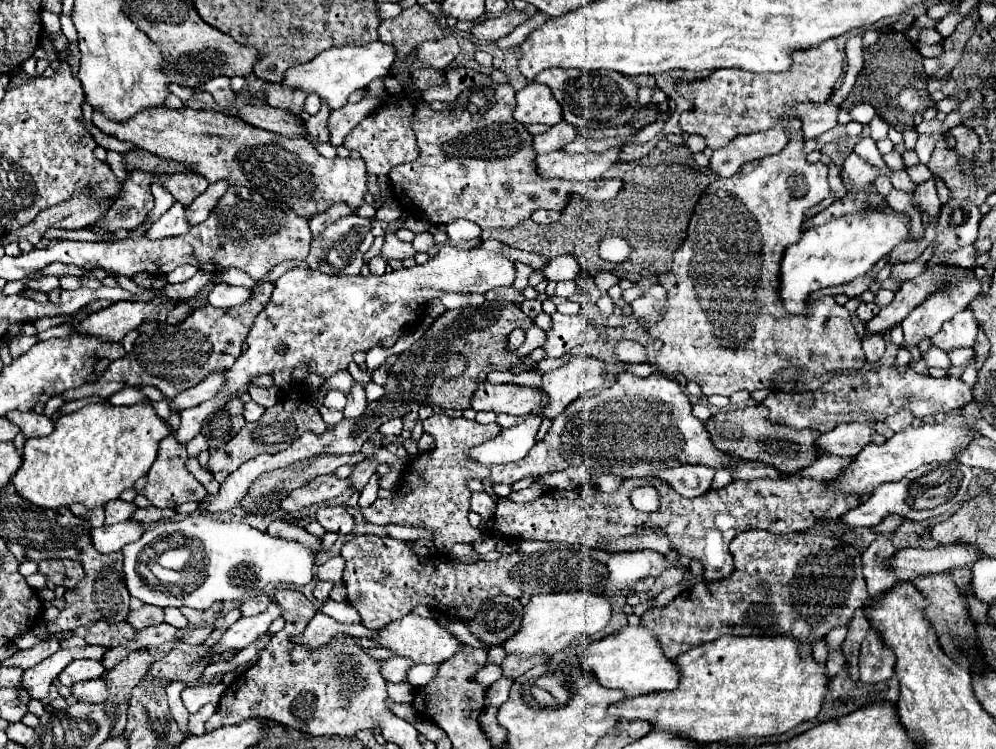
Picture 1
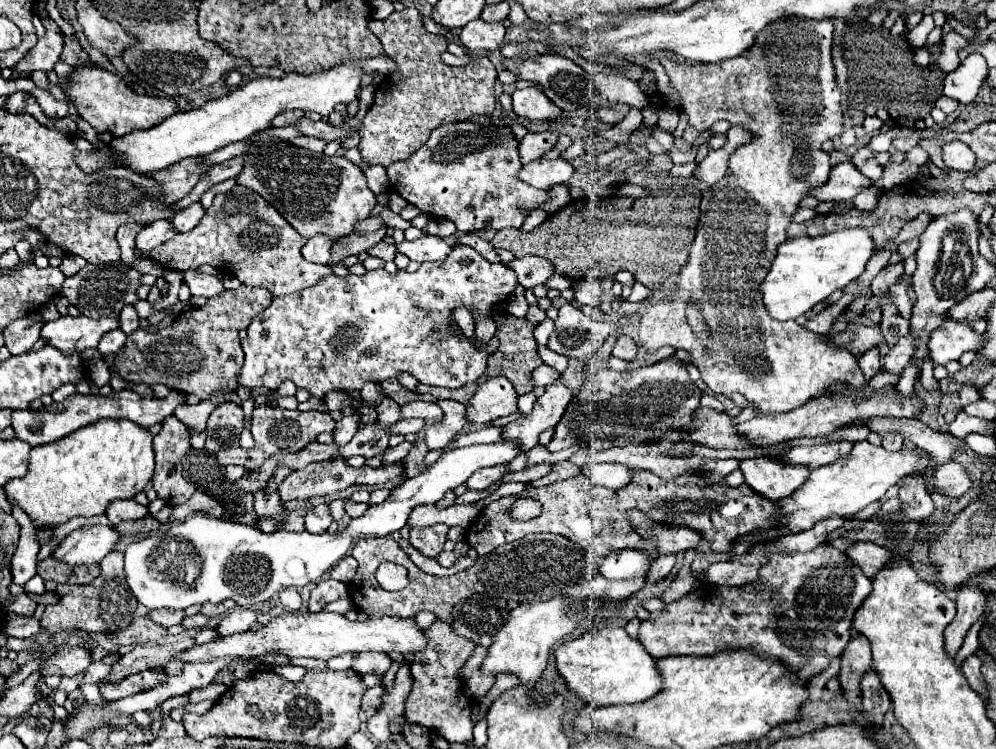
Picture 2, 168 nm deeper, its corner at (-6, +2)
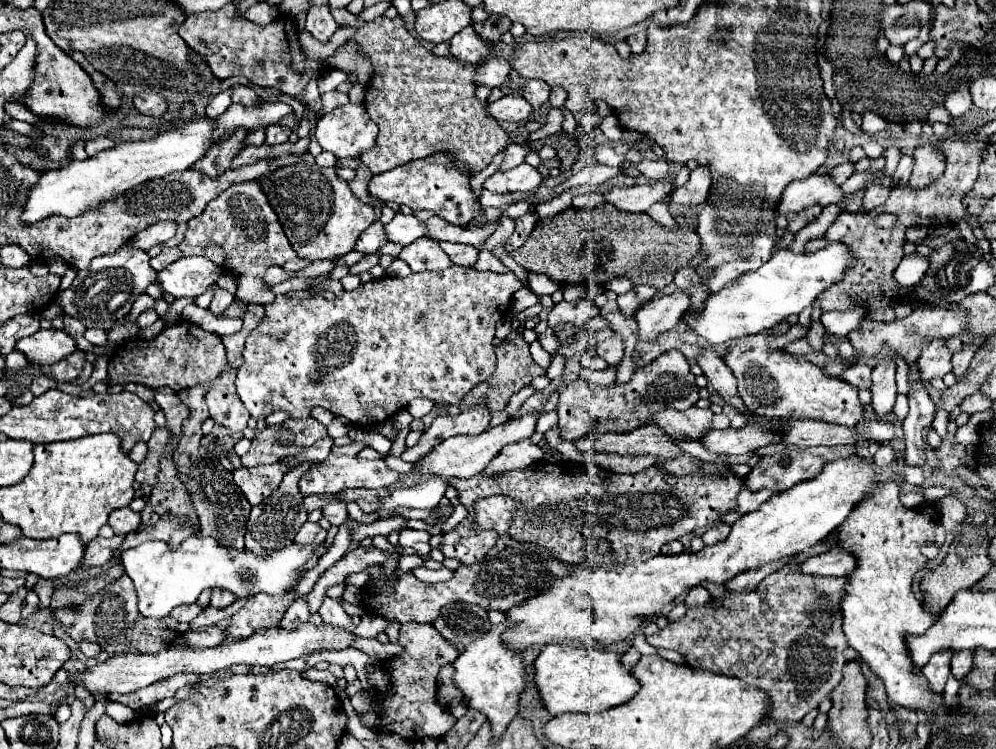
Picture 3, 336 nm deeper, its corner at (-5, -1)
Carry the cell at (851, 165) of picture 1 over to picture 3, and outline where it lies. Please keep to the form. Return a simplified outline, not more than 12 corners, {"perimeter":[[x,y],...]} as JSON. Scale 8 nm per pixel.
{"perimeter":[[827,175],[793,181],[781,195],[781,215],[843,199]]}

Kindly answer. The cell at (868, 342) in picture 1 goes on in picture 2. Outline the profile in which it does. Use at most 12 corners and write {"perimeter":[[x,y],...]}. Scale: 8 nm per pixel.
{"perimeter":[[878,348],[858,358],[860,370],[870,380],[882,368]]}

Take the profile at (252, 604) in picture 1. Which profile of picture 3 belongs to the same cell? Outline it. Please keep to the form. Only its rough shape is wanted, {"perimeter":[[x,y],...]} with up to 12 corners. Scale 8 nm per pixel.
{"perimeter":[[221,625],[187,631],[189,647],[211,647],[223,641]]}

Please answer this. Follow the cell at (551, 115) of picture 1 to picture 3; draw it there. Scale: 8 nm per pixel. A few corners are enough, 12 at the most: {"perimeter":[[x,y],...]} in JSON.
{"perimeter":[[509,93],[487,111],[495,119],[527,123],[531,103],[521,93]]}

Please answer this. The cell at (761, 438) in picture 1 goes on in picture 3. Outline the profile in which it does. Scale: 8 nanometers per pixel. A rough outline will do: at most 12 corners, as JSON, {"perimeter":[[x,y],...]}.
{"perimeter":[[669,409],[653,421],[675,441],[701,441],[713,411]]}

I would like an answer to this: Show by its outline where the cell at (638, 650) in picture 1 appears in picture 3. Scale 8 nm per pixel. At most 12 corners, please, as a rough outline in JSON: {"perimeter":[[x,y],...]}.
{"perimeter":[[545,645],[535,683],[551,715],[601,713],[639,681],[623,653]]}

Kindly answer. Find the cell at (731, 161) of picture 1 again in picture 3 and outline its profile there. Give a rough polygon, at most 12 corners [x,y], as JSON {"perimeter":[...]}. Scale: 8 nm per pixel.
{"perimeter":[[709,165],[691,171],[671,193],[671,213],[703,203],[711,187]]}

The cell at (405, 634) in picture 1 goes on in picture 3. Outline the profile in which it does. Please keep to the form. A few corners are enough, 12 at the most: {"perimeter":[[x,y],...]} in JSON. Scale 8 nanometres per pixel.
{"perimeter":[[337,625],[259,629],[203,649],[127,653],[75,677],[131,693],[175,673],[277,665],[359,639]]}

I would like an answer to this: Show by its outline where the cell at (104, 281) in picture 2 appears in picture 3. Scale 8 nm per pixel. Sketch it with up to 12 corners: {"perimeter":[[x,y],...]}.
{"perimeter":[[123,245],[77,271],[57,301],[109,329],[155,283],[149,253]]}

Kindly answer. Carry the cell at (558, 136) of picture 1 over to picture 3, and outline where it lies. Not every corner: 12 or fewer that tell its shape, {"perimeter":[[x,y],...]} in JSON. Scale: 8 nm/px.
{"perimeter":[[507,145],[507,155],[499,169],[521,165],[531,149],[523,145]]}

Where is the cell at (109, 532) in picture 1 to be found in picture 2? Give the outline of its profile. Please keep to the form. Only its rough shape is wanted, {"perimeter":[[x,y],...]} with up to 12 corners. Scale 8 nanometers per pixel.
{"perimeter":[[112,526],[70,532],[52,558],[70,566],[100,564],[120,534]]}

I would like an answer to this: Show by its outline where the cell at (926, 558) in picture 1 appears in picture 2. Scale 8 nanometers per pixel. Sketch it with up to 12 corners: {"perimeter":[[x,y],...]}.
{"perimeter":[[854,542],[846,556],[868,578],[892,560],[890,550]]}

